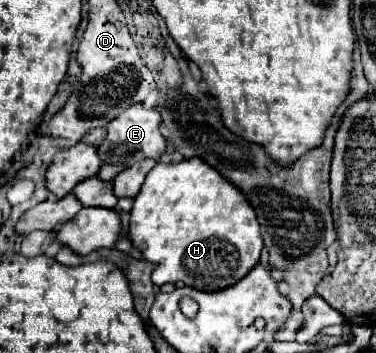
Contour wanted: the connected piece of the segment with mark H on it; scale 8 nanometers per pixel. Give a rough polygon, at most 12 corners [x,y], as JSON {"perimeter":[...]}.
{"perimeter":[[199,157],[157,163],[129,239],[155,285],[259,263],[253,207]]}

